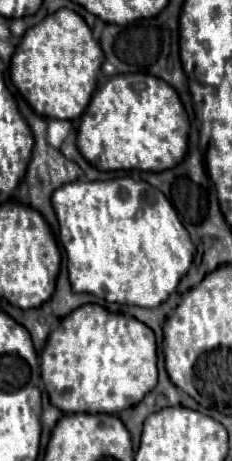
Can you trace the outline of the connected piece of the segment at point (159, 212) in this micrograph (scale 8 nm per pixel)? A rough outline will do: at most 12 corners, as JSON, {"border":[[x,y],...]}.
{"border":[[129,176],[53,192],[75,292],[155,308],[193,244]]}

